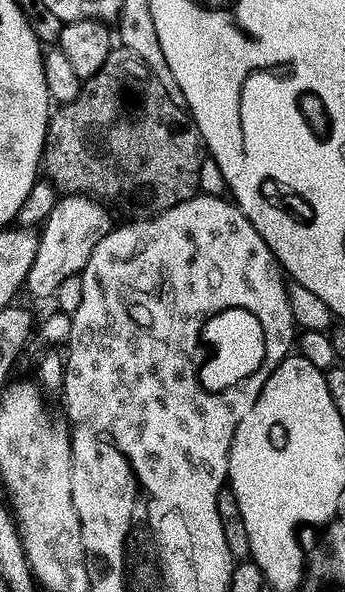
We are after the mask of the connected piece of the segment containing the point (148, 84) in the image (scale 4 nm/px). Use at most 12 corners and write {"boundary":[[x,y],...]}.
{"boundary":[[117,46],[50,115],[58,193],[198,195],[192,116]]}

